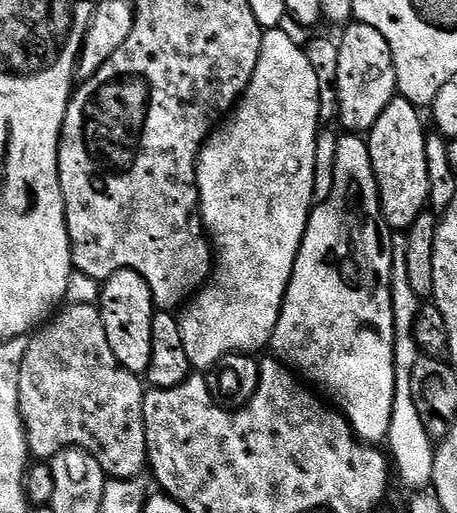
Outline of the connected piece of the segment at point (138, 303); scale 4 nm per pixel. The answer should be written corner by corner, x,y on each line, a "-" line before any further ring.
122,270
104,281
99,301
107,342
115,350
115,358
127,370
138,374
148,373
151,366
151,322
155,305
147,282
138,272

